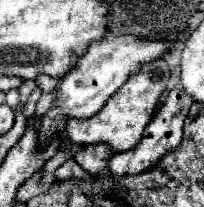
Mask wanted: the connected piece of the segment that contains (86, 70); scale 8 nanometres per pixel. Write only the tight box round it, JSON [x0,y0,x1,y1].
[41,33,175,137]

